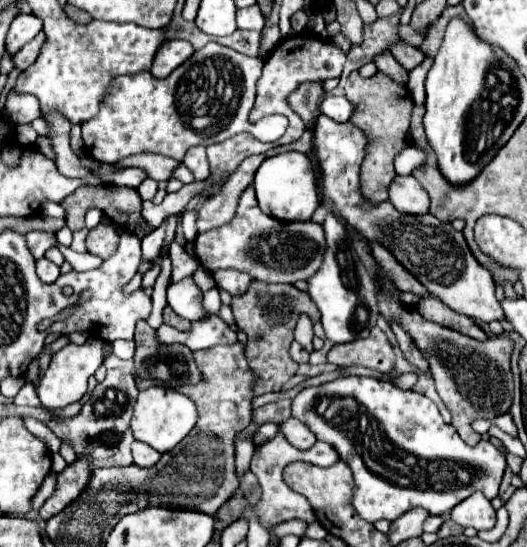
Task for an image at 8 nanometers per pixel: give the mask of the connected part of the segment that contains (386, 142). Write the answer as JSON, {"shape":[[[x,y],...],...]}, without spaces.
{"shape":[[[352,71],[352,75],[348,77],[346,97],[356,107],[350,123],[362,129],[368,139],[366,157],[362,161],[362,175],[360,175],[362,193],[372,203],[380,203],[388,199],[388,185],[396,175],[392,159],[402,147],[408,145],[410,113],[412,113],[414,101],[410,97],[410,91],[406,91],[406,85],[390,81],[390,77],[386,77],[384,73],[376,73],[372,75],[372,79],[366,79],[358,71]]]}

